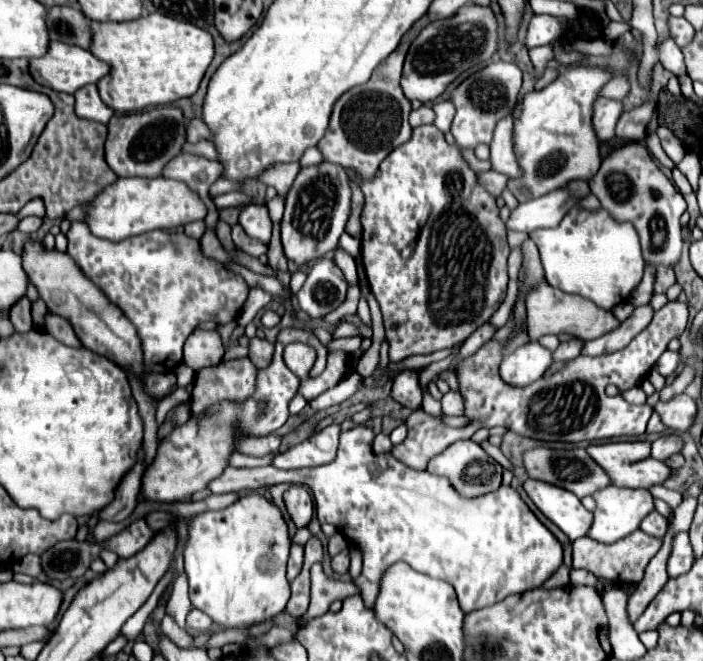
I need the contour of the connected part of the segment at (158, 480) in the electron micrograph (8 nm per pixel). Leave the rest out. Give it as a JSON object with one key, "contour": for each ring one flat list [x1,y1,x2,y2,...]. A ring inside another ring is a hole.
{"contour":[[283,329,275,343,275,353,271,359,271,365,267,369,261,369,257,375,257,391,245,405,221,405,213,417,203,417,197,421,191,417,185,425,179,427,179,457,171,457,171,473,145,473,141,481,141,493,145,501,159,501,159,503,177,503,183,499,189,499,195,491,201,491,207,487,211,477,221,475,221,471,227,467,227,459,233,453,233,441,237,431,249,433,249,435,269,435,277,431,285,421,289,419,289,401,299,389,299,377,285,365,283,361,283,349,285,345,301,341,317,351,315,365,311,367,309,375,315,377,325,369,327,361,327,349,321,345,321,341,307,329]]}

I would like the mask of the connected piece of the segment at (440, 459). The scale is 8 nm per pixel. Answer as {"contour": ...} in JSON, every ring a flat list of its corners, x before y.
{"contour":[[467,439,467,441,455,441,453,445,449,445,443,453,435,455,433,461,429,461,427,471,433,475,445,475,451,483,451,487,461,495,461,497,481,497,485,493,495,491,501,485,501,473,503,467,491,459,479,443]]}

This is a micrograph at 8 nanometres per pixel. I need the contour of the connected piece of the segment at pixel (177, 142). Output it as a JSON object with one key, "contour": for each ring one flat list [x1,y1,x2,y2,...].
{"contour":[[157,107,143,113,133,113,133,115,115,115,107,123,109,127,109,137,105,143,107,165,117,173,117,177,145,177,145,179,159,177,165,161,171,161,177,153,181,153,181,145,185,143,185,121,187,119,177,107]]}

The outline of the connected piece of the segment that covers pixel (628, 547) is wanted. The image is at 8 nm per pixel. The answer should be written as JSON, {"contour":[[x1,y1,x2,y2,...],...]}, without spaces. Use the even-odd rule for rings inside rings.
{"contour":[[641,529,633,531,631,535,619,539,617,543,605,545,591,537,581,537,573,541,573,569,587,569,593,575,601,573,601,577,611,577,613,583,621,585,621,581,633,581,639,583,639,579,645,573,647,563,655,557,655,553,661,549,661,539,651,537,643,533]]}

